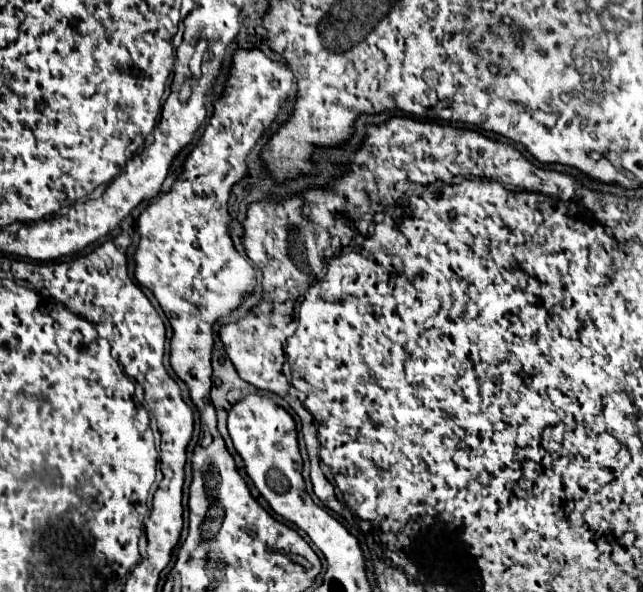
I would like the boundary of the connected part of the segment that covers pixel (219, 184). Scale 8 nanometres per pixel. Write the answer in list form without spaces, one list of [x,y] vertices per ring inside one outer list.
[[[260,49],[236,51],[232,71],[228,77],[228,87],[222,99],[214,103],[212,119],[206,125],[206,131],[198,145],[186,157],[184,171],[180,173],[172,189],[164,193],[156,203],[148,205],[138,219],[140,243],[134,253],[134,277],[140,285],[148,287],[154,293],[164,313],[170,313],[170,325],[174,329],[174,337],[170,343],[170,363],[176,375],[188,385],[188,389],[210,389],[210,359],[214,349],[212,325],[216,323],[216,319],[222,317],[222,313],[230,313],[232,309],[236,309],[242,303],[242,297],[254,289],[256,269],[234,249],[234,243],[228,233],[228,197],[230,189],[248,173],[246,159],[258,143],[258,139],[274,123],[276,115],[280,113],[282,105],[286,103],[292,91],[292,85],[294,75],[288,69],[288,65],[266,57]]]

